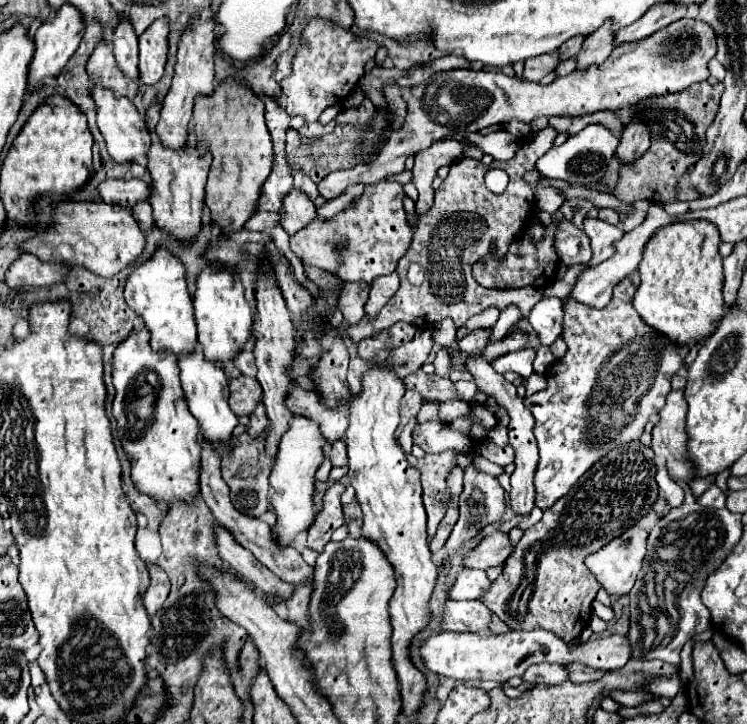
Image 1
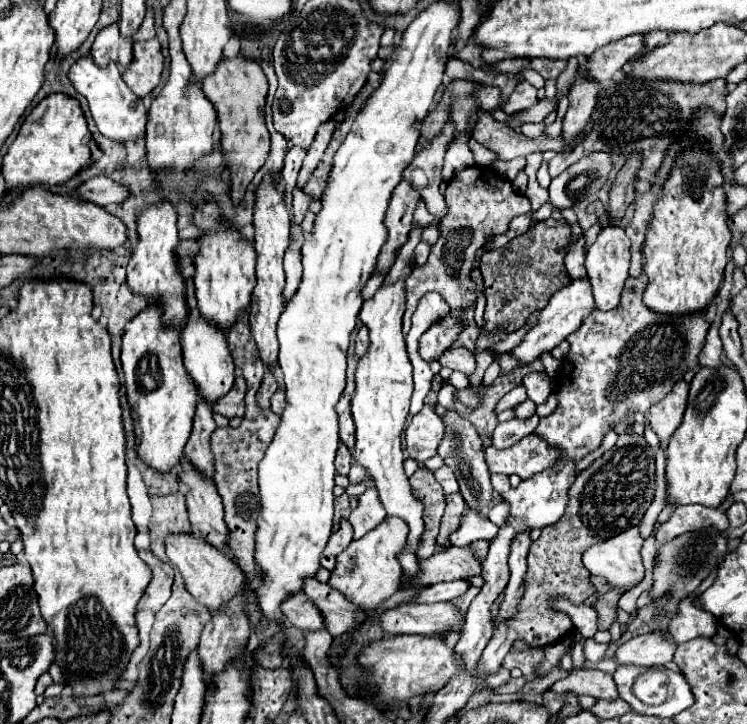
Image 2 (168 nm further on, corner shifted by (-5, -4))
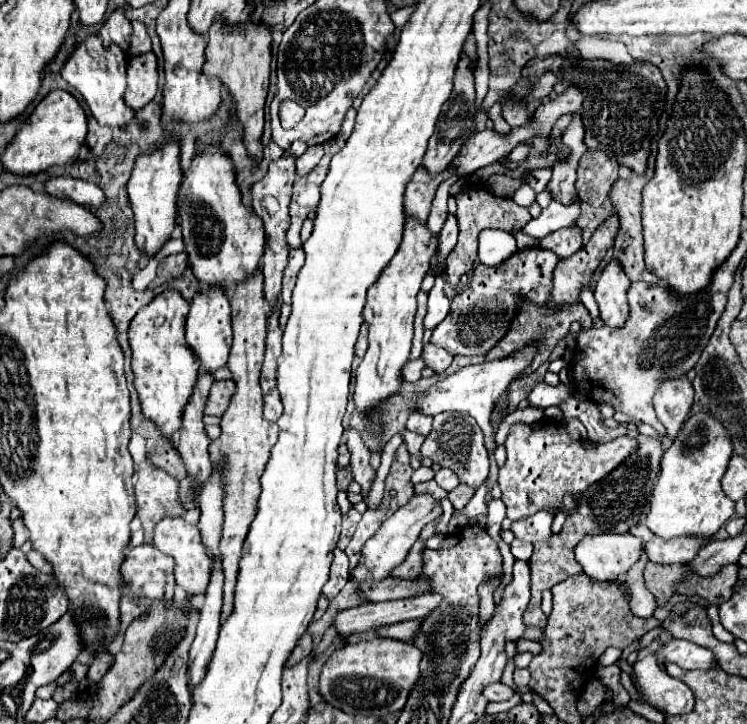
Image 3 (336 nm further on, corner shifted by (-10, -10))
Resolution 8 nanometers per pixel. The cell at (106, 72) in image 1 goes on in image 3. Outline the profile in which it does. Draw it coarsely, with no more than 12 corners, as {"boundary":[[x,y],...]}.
{"boundary":[[114,10],[100,30],[104,46],[116,44],[130,56],[132,24]]}

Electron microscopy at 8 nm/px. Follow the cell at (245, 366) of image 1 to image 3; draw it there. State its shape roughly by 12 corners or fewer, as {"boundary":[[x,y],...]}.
{"boundary":[[262,272],[230,298],[236,394],[210,442],[224,486],[220,560],[234,606],[242,542],[278,438],[260,390]]}

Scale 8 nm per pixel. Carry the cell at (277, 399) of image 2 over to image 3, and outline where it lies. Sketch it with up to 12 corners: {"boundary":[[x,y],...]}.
{"boundary":[[276,388],[264,396],[264,416],[276,422],[282,400]]}

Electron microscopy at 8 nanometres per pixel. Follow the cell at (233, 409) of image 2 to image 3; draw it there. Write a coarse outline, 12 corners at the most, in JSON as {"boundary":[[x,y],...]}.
{"boundary":[[234,380],[212,384],[206,414],[222,416],[234,396]]}

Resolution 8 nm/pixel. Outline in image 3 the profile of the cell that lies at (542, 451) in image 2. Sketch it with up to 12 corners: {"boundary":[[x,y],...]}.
{"boundary":[[562,422],[516,426],[498,484],[510,520],[578,500],[636,448],[586,450]]}

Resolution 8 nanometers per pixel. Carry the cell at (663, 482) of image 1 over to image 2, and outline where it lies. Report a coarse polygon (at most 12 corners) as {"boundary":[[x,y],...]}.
{"boundary":[[677,508],[655,532],[657,546],[709,526],[729,528],[721,508]]}

